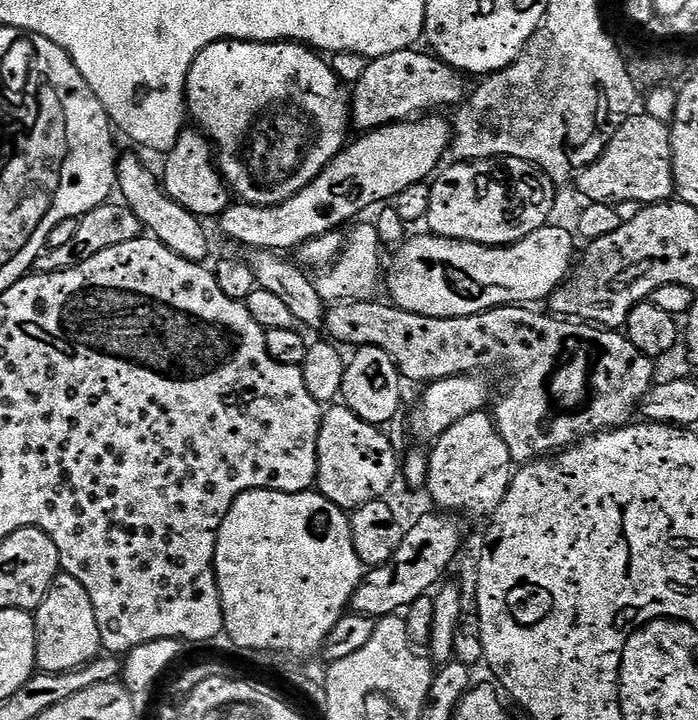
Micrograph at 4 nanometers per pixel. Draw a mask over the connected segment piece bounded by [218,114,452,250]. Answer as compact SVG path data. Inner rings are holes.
M428 114L357 135L324 167L318 178L294 198L269 208L243 202L229 203L218 218L218 224L234 243L245 244L248 250L296 250L308 240L343 229L343 224L347 220L355 221L359 212L395 201L406 186L425 183L441 167L440 159L444 152L446 156L452 139L449 121L442 117Z

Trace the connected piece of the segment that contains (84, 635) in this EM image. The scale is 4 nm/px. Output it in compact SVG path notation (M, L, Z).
M59 575L36 609L36 666L40 672L69 672L91 664L101 655L94 602L73 576Z

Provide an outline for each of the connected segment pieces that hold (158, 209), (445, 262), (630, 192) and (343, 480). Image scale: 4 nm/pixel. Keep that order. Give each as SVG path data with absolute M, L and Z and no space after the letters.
M121 155L116 161L116 188L121 192L123 203L139 218L141 225L148 228L155 239L160 240L174 254L195 264L204 264L208 256L208 232L201 221L190 210L174 202L164 191L161 181L136 156Z
M545 226L538 230L534 230L534 234L530 234L526 239L518 241L517 244L510 244L507 246L489 246L487 244L466 242L465 240L447 240L441 236L433 236L431 234L416 236L413 240L412 237L405 239L404 243L395 249L396 257L392 260L392 269L390 269L389 272L387 269L386 272L386 288L392 291L392 296L390 296L391 303L402 310L410 310L414 314L422 314L426 318L462 318L463 316L473 316L479 312L485 312L491 308L532 306L537 303L535 300L540 300L540 302L547 301L548 297L552 295L552 291L554 291L559 284L564 283L564 281L568 279L574 267L574 257L577 255L577 241L574 239L573 233L569 231L569 229L568 233L564 228L552 227L553 226Z
M647 114L629 116L619 121L620 129L604 148L604 153L577 178L576 184L593 204L663 204L673 199L676 179L672 169L672 134L669 125Z
M332 406L323 413L315 483L321 496L339 508L355 510L389 495L392 483L398 480L398 456L396 460L395 446L380 432L377 425L363 421L347 406Z

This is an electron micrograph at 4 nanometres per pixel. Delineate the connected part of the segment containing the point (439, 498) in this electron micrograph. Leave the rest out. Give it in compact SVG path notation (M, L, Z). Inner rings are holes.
M487 411L466 414L446 434L442 434L430 448L428 458L428 482L426 492L432 495L432 500L437 504L437 509L445 513L463 514L465 517L472 516L491 517L493 512L506 498L508 488L512 485L514 475L514 461L510 450L506 450L506 442L502 442L502 434L496 429L496 421Z

